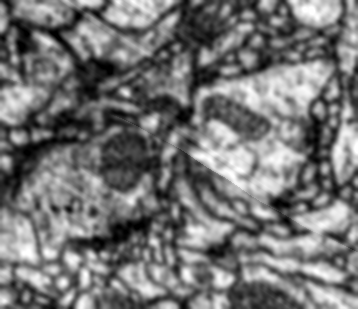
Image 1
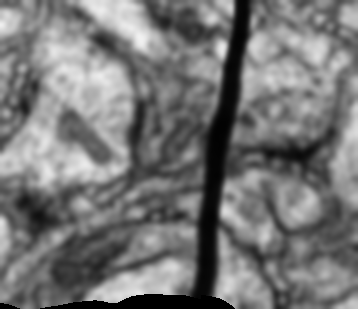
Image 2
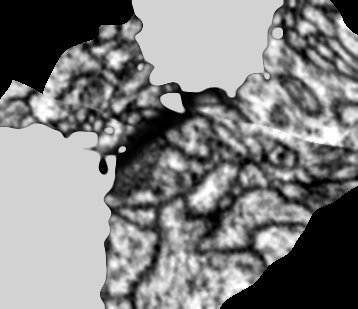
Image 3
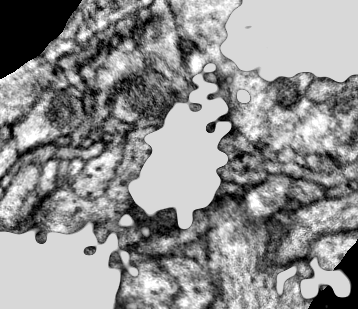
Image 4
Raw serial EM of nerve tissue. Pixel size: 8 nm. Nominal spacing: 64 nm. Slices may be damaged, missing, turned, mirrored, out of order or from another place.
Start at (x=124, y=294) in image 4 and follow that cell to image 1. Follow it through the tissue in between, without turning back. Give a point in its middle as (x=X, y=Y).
(x=9, y=104)

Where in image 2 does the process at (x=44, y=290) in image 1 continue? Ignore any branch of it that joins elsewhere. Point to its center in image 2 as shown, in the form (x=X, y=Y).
(x=279, y=4)

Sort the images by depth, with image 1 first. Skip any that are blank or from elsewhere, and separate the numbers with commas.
1, 2, 3, 4

